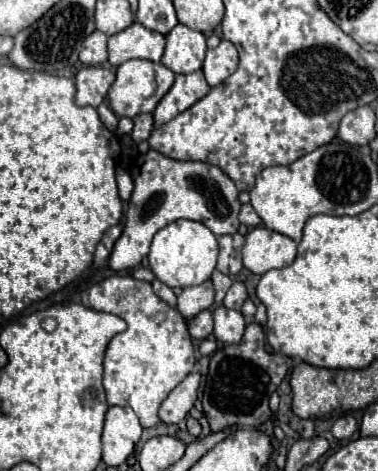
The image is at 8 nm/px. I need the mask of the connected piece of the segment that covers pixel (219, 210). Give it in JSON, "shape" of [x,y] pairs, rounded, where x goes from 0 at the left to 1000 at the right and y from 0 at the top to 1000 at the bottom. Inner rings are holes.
{"shape":[[[394,316],[378,329],[373,355],[352,363],[352,389],[357,401],[336,435],[325,495],[299,520],[299,533],[283,550],[283,571],[299,571],[310,580],[357,571],[373,558],[373,550],[394,537],[405,499],[468,465],[532,469],[569,499],[627,495],[627,456],[638,444],[632,406],[622,389],[574,350],[537,342],[468,342],[426,329],[421,321]]]}

